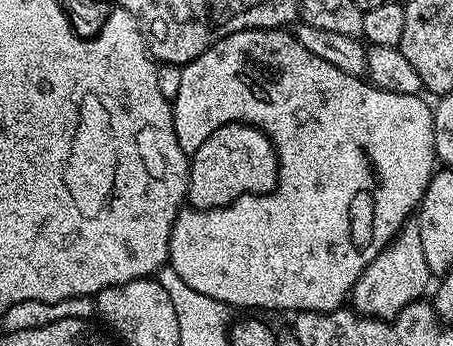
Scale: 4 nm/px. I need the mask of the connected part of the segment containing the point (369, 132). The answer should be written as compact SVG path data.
M248 28L242 32L231 34L219 42L215 42L206 52L199 54L192 62L180 69L181 77L177 80L177 97L171 100L173 109L173 125L175 138L179 138L179 146L183 146L186 154L195 153L215 130L227 123L251 124L259 131L265 132L272 140L278 158L277 184L274 190L266 195L250 195L239 197L232 204L223 208L201 209L192 206L182 207L175 218L171 230L168 263L191 286L191 290L199 290L199 294L207 294L230 309L236 308L282 308L288 314L299 312L334 312L350 299L355 282L367 270L371 261L380 252L393 243L395 234L404 226L405 221L416 213L421 195L427 190L429 180L435 171L433 155L433 109L430 101L421 100L420 95L391 94L387 90L377 88L368 79L343 74L331 62L323 62L319 54L311 54L307 46L298 44L288 31L276 28Z

